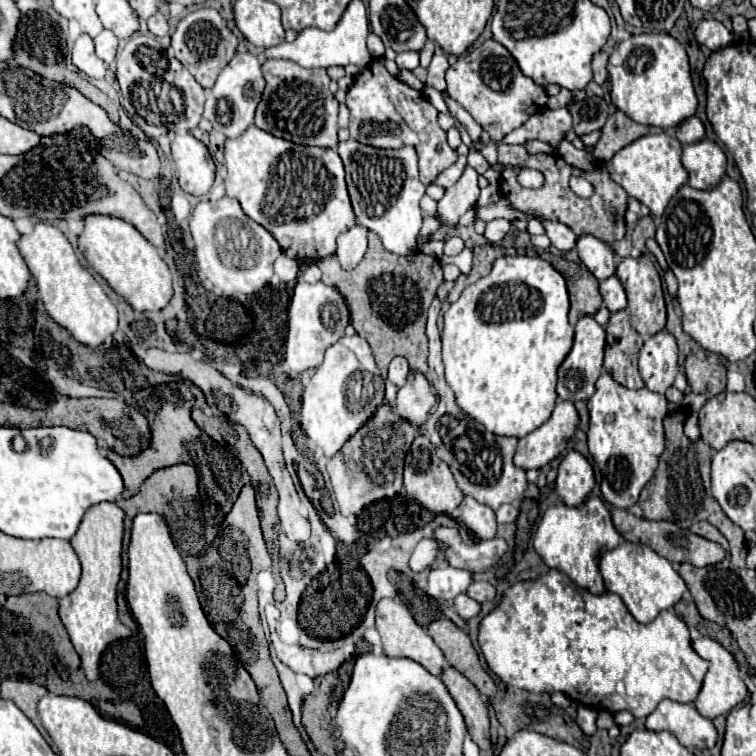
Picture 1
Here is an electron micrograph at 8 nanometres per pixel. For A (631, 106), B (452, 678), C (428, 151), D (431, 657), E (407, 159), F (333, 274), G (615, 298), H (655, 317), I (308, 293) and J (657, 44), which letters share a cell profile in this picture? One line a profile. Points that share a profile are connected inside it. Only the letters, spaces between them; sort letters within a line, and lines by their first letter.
A J
B
C
D
E
F
G
H
I

